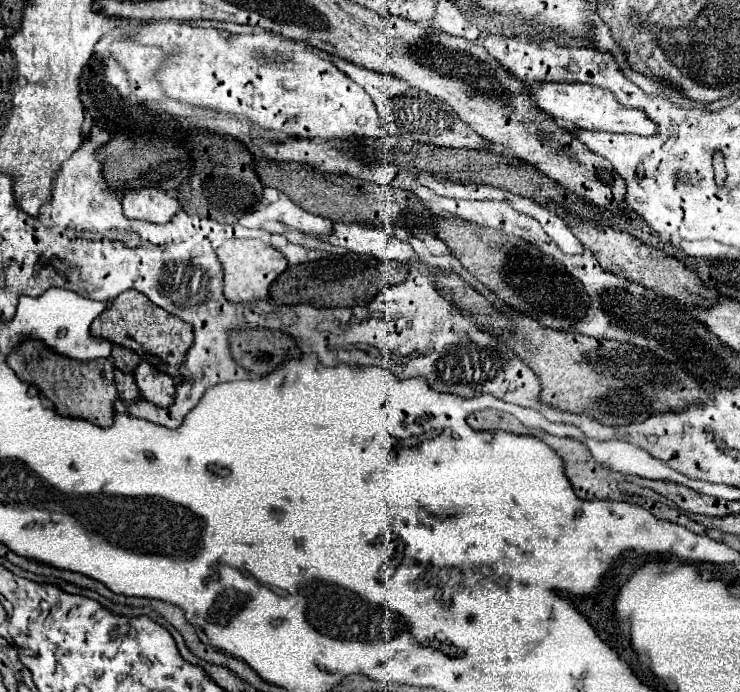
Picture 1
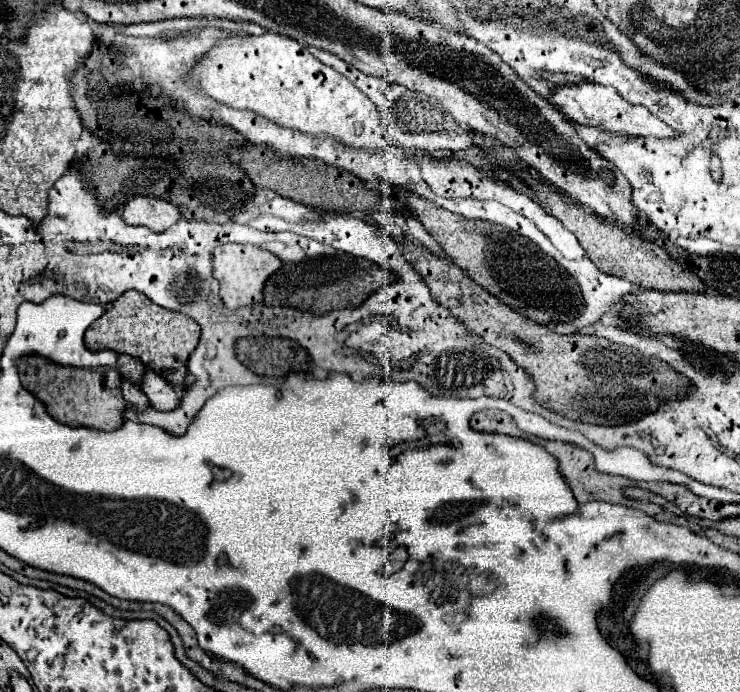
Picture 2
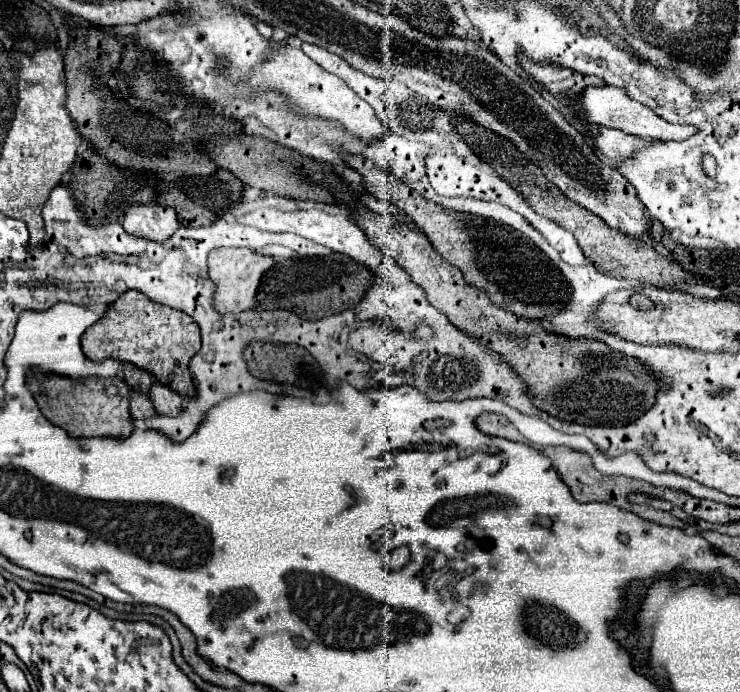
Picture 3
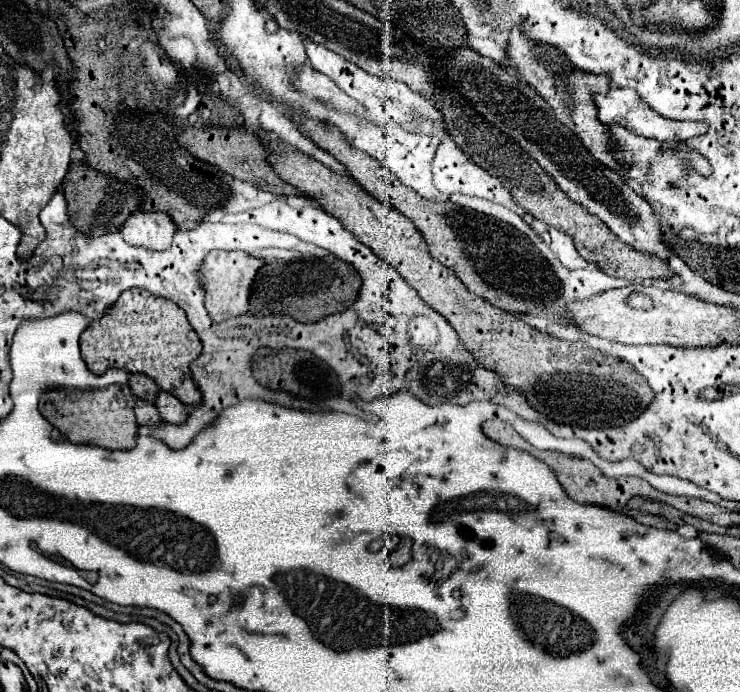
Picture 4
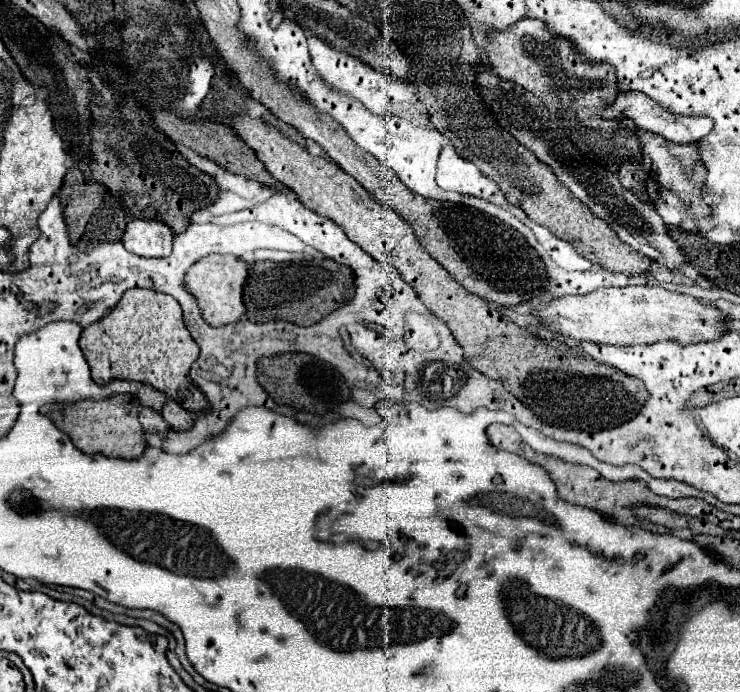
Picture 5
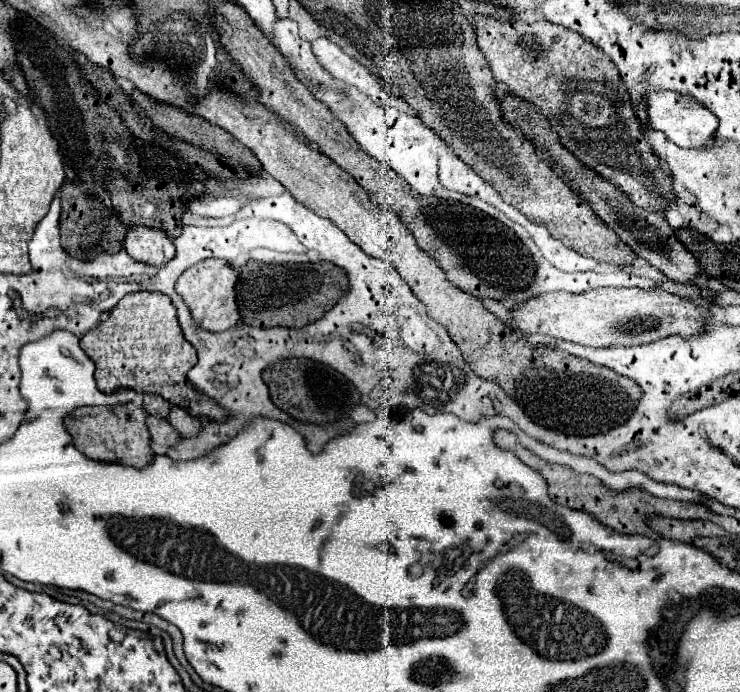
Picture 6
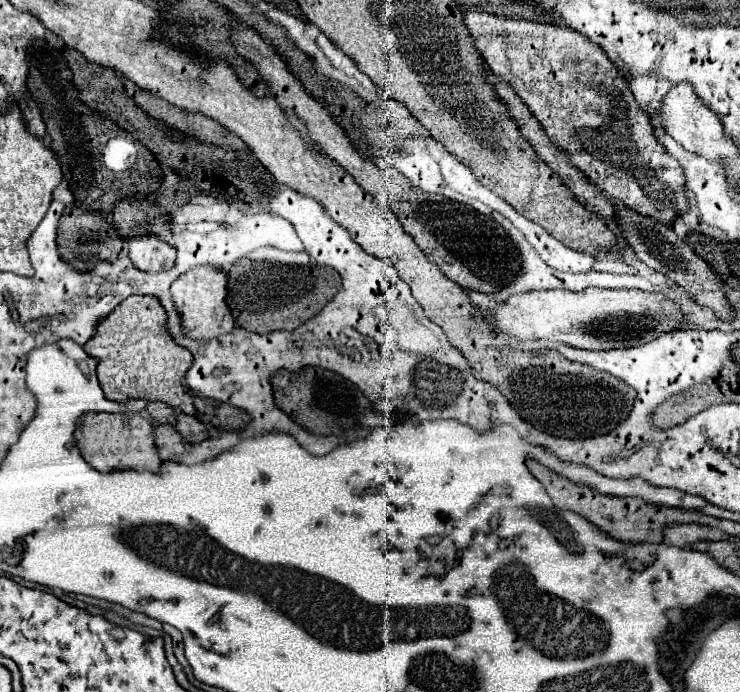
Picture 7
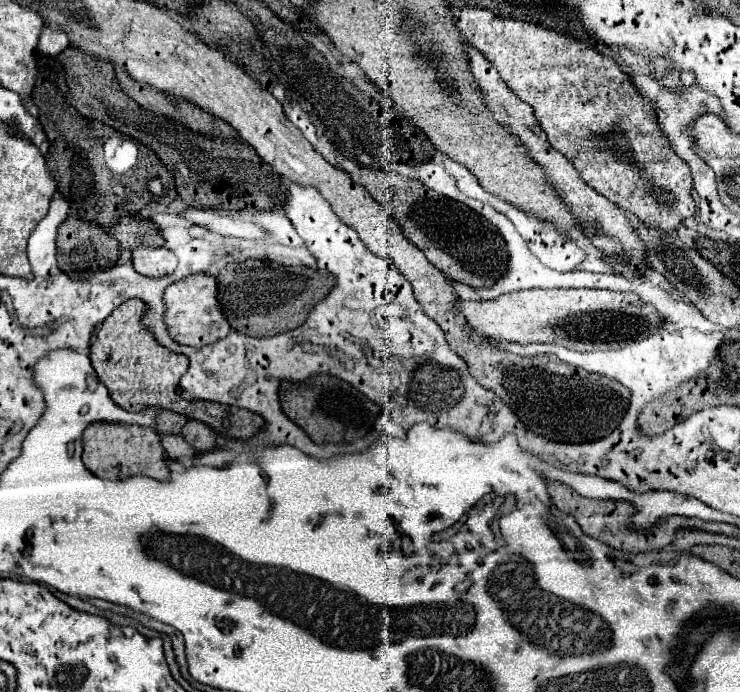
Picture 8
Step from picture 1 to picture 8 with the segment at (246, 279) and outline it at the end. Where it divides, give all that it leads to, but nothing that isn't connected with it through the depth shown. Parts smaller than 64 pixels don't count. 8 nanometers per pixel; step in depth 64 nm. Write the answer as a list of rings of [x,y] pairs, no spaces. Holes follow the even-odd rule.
[[[194,274],[188,276],[180,282],[170,284],[164,290],[164,304],[166,304],[166,312],[164,312],[164,322],[168,328],[168,334],[172,336],[172,340],[178,340],[178,344],[186,344],[186,346],[206,346],[212,344],[224,336],[228,336],[228,332],[232,330],[228,320],[224,318],[224,314],[218,308],[218,300],[216,300],[216,278],[208,276],[208,274]]]

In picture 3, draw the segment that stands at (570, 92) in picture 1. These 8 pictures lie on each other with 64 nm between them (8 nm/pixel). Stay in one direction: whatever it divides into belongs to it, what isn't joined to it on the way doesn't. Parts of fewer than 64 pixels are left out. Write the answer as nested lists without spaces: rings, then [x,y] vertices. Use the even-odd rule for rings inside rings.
[[[602,86],[602,88],[586,88],[578,102],[574,104],[576,112],[588,120],[590,124],[596,126],[606,126],[606,128],[620,128],[626,134],[640,136],[644,140],[686,140],[692,134],[698,132],[696,126],[686,126],[686,124],[668,124],[660,116],[656,116],[648,106],[632,100],[624,88],[616,86]]]

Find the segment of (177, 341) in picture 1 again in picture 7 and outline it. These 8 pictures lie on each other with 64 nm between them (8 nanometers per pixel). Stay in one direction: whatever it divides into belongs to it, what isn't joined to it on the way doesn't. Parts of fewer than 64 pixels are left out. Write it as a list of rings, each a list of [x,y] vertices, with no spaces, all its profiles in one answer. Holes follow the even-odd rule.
[[[130,296],[126,300],[122,300],[114,312],[110,312],[96,328],[96,334],[86,342],[84,350],[88,356],[96,358],[98,366],[96,366],[96,372],[98,372],[98,382],[106,394],[108,400],[116,400],[116,402],[126,402],[126,400],[136,400],[136,398],[142,398],[142,400],[158,400],[158,402],[164,402],[176,410],[182,410],[182,414],[190,414],[190,416],[196,416],[200,422],[204,424],[210,424],[214,428],[220,428],[220,430],[242,430],[248,422],[250,422],[250,416],[246,412],[242,412],[240,408],[236,406],[230,406],[230,404],[224,404],[224,402],[216,402],[212,398],[202,398],[202,396],[196,396],[192,394],[186,386],[184,386],[184,372],[192,366],[192,354],[174,344],[172,338],[168,336],[166,328],[166,312],[164,308],[160,306],[160,302],[152,296]]]

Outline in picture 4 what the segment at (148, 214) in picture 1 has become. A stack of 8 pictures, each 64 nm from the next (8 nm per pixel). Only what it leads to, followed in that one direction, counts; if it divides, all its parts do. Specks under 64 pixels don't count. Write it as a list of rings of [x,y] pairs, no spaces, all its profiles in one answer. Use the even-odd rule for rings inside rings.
[[[134,212],[122,226],[122,238],[130,246],[146,250],[168,250],[176,232],[174,222],[164,212]]]

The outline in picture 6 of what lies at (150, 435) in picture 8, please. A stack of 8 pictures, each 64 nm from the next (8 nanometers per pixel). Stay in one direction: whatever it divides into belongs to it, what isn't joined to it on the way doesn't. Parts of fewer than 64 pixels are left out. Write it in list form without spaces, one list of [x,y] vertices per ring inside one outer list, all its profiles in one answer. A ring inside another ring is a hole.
[[[124,404],[116,408],[108,406],[78,408],[72,412],[72,416],[66,418],[66,428],[74,440],[74,446],[90,460],[118,462],[136,468],[144,468],[150,460],[154,460],[154,452],[150,448],[152,438],[146,428],[146,412],[136,404]]]

